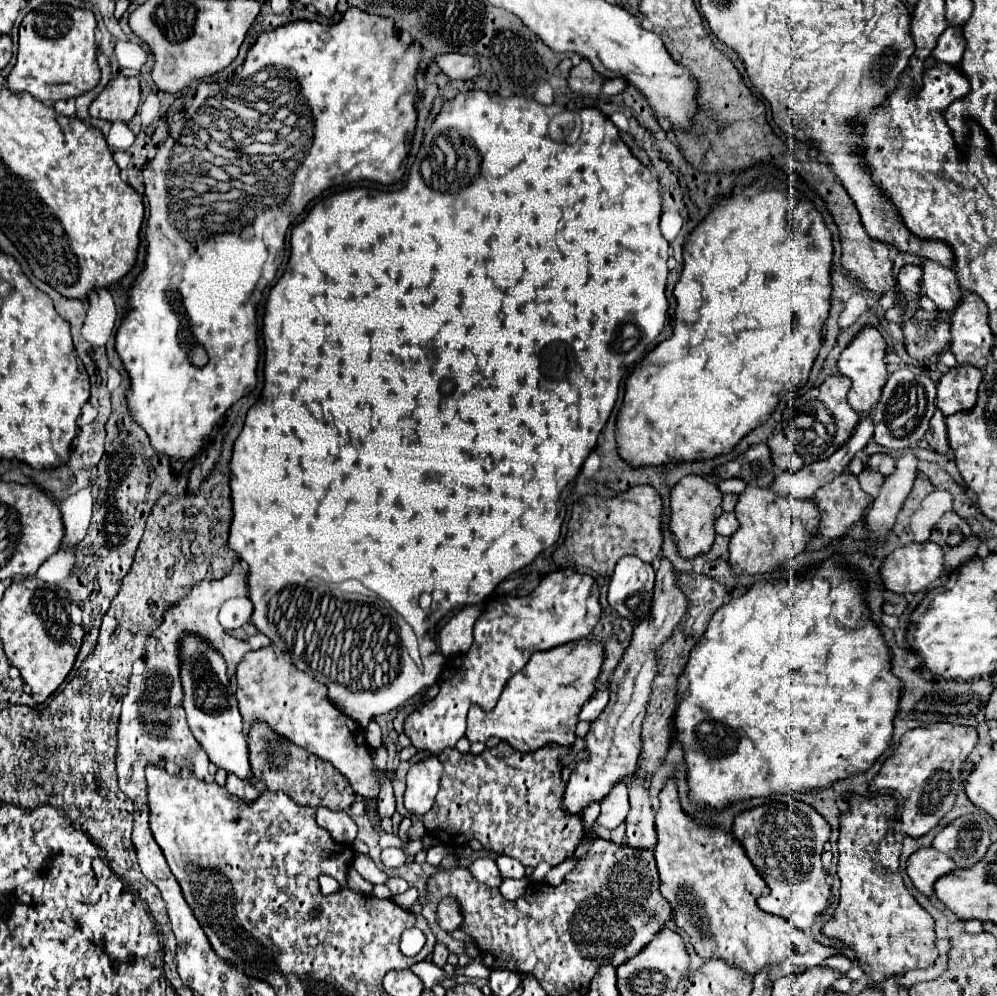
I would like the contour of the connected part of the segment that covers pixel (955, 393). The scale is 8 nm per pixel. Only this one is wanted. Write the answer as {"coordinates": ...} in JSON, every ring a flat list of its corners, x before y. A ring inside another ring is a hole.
{"coordinates":[[957,366,947,370,937,384,937,408,945,416,969,410,977,402,979,384,981,370,975,366]]}

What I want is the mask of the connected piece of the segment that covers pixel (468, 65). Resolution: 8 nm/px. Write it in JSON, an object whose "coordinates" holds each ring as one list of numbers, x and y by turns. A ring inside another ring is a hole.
{"coordinates":[[441,54,435,58,439,68,451,78,451,80,471,80,479,76,479,66,473,56,465,54]]}

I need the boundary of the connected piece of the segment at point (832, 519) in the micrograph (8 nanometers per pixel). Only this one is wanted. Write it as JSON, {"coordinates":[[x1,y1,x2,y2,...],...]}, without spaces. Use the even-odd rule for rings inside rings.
{"coordinates":[[843,472,827,486,821,486,813,498,821,512,819,538,823,538,825,544,847,534,847,528,855,524,873,502,873,498,861,490,857,476,851,472]]}

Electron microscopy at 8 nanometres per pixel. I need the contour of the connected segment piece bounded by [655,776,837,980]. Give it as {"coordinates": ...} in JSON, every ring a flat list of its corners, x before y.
{"coordinates":[[675,776,667,778,667,784,659,792,659,800,661,800,661,806,655,816,655,830,657,830,655,860,659,868,659,878,661,878,659,890,673,906,675,924,689,934,691,944,699,956,707,960,725,958,727,962,733,962,751,974,757,974,765,964,769,964,771,980,779,980,781,976,799,974,801,970,809,966,819,966,827,958,837,954,835,948,819,944,813,936,801,932,785,918,767,914,757,906,757,896,769,892,767,882,761,878,753,862,747,858,741,842,729,830,723,830,721,826,707,826,703,822,697,822,691,814,687,814,681,808]]}

